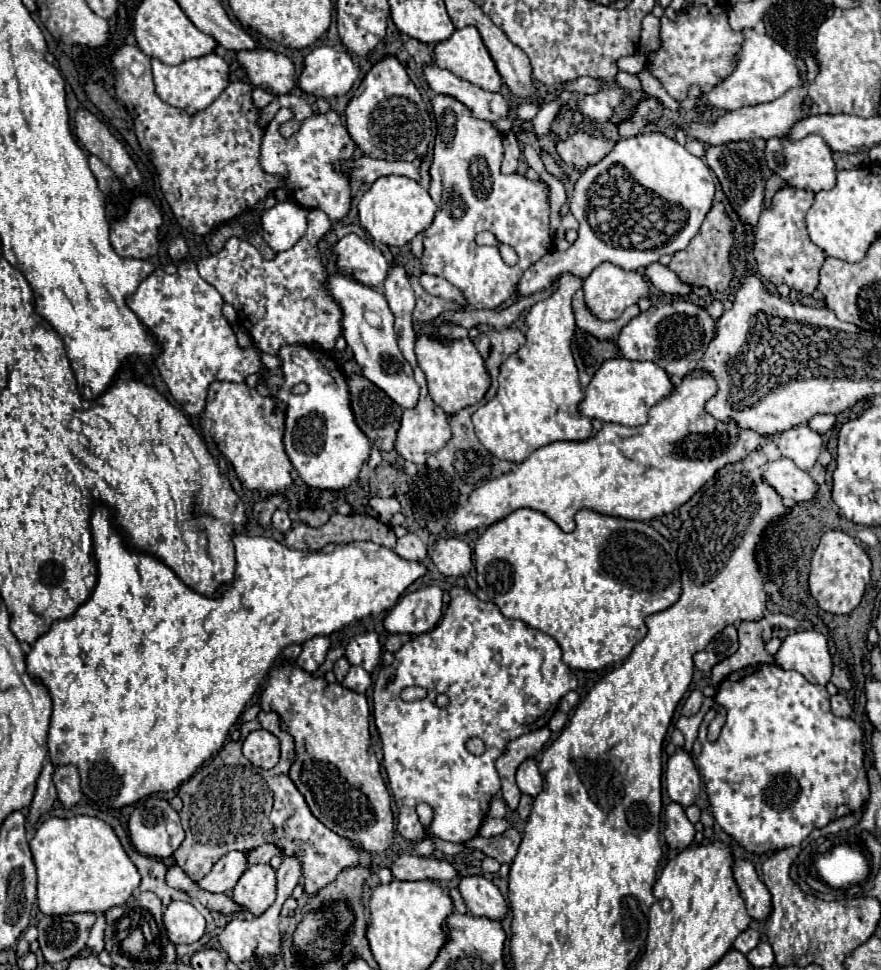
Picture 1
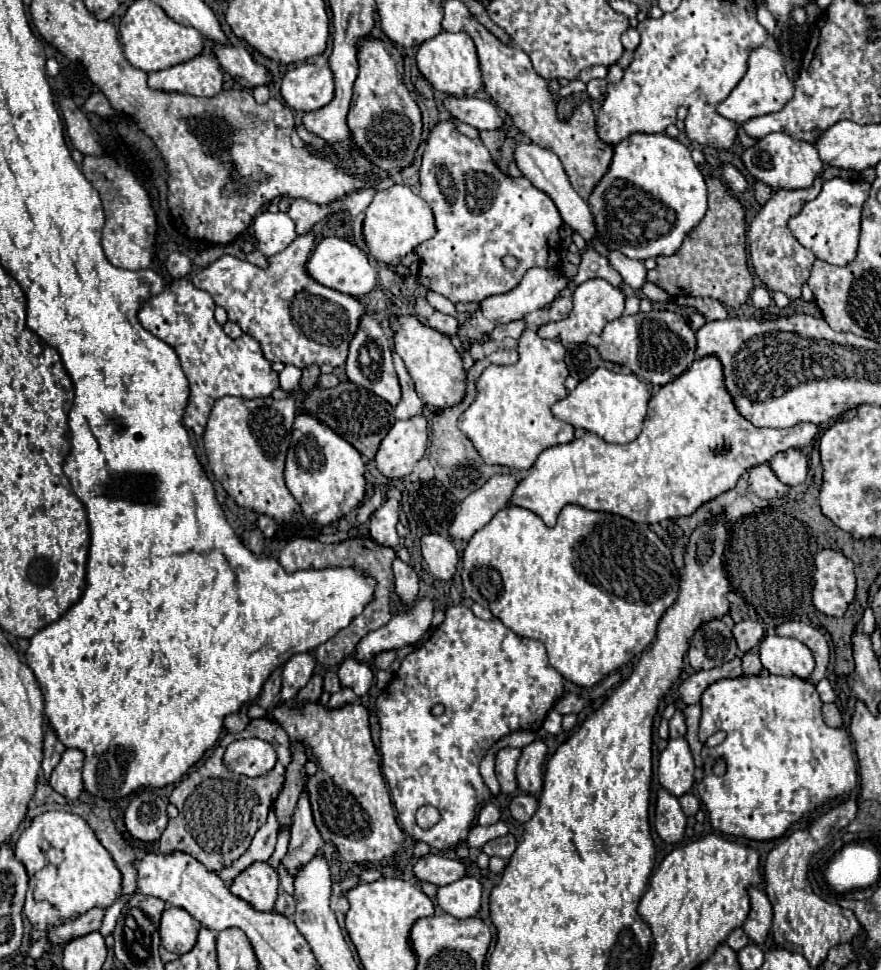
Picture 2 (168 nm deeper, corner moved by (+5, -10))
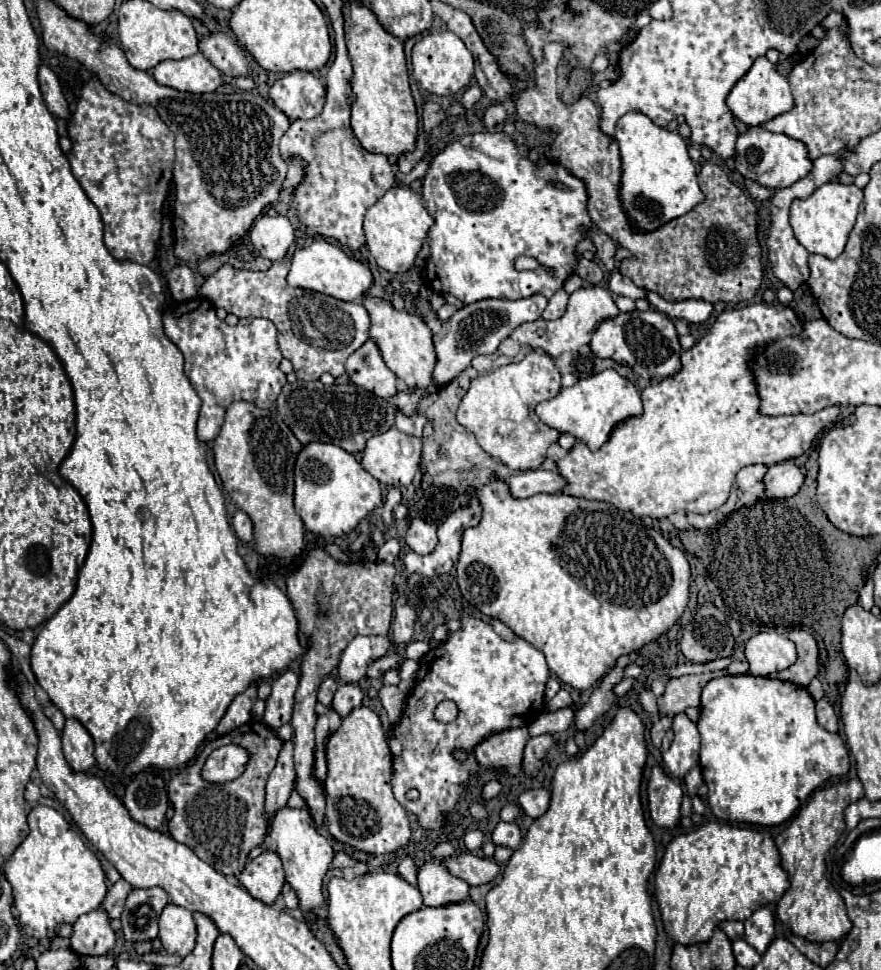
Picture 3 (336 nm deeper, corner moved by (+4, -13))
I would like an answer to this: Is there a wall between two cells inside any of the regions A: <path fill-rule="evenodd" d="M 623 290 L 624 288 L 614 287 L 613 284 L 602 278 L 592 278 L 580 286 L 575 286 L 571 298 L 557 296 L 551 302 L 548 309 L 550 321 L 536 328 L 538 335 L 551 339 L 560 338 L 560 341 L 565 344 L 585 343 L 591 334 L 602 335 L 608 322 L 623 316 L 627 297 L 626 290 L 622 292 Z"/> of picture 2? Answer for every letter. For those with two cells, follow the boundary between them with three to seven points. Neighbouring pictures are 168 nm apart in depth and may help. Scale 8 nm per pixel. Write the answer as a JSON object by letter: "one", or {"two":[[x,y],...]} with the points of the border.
{"A":{"two":[[572,297],[569,315],[560,321],[550,321]]}}

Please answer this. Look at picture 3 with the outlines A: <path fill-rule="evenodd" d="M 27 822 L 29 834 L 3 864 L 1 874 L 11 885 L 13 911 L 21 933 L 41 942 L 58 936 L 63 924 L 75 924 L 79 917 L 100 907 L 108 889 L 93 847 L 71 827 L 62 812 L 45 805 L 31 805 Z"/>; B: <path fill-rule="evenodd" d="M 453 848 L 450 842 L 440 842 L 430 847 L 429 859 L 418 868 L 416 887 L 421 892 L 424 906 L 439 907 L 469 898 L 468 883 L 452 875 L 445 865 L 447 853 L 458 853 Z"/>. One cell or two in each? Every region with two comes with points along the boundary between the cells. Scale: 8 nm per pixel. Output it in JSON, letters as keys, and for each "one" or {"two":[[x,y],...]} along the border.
{"A":"one","B":"one"}

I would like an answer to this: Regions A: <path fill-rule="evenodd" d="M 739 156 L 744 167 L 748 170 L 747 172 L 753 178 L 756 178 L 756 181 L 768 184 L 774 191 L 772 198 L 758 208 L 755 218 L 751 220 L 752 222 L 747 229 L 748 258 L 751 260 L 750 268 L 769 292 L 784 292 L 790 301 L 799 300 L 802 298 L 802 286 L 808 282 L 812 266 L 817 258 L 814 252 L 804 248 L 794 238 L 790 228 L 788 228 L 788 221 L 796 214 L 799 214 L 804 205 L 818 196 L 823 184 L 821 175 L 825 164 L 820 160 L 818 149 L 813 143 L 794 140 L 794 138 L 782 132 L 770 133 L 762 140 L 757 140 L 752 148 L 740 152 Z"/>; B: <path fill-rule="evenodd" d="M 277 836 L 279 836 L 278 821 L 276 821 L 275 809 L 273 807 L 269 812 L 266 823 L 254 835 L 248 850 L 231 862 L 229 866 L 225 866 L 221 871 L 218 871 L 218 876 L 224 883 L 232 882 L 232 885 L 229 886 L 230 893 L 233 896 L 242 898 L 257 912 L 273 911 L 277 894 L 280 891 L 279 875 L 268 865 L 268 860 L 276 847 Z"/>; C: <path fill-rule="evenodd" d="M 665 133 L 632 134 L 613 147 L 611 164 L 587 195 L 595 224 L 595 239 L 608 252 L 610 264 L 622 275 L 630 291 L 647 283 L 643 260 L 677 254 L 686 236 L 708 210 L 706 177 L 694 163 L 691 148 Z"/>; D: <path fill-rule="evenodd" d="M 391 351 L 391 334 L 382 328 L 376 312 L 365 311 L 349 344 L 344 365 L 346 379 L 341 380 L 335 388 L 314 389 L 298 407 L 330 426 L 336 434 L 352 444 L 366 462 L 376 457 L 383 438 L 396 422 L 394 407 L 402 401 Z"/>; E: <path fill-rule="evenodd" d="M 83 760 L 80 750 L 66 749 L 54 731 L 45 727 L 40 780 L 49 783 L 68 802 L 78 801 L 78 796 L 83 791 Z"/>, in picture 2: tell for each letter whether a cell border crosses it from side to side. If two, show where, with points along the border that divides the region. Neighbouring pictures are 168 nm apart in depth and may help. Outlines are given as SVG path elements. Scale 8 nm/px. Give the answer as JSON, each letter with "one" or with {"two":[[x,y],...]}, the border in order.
{"A":{"two":[[820,177],[808,187],[800,189],[782,188],[774,192]]},"B":{"two":[[267,863],[265,861],[254,861],[232,882]]},"C":{"two":[[608,253],[618,251],[632,259],[641,261]]},"D":{"two":[[346,379],[348,378],[358,385],[370,389],[393,407]]},"E":{"two":[[66,749],[51,770],[49,782]]}}

